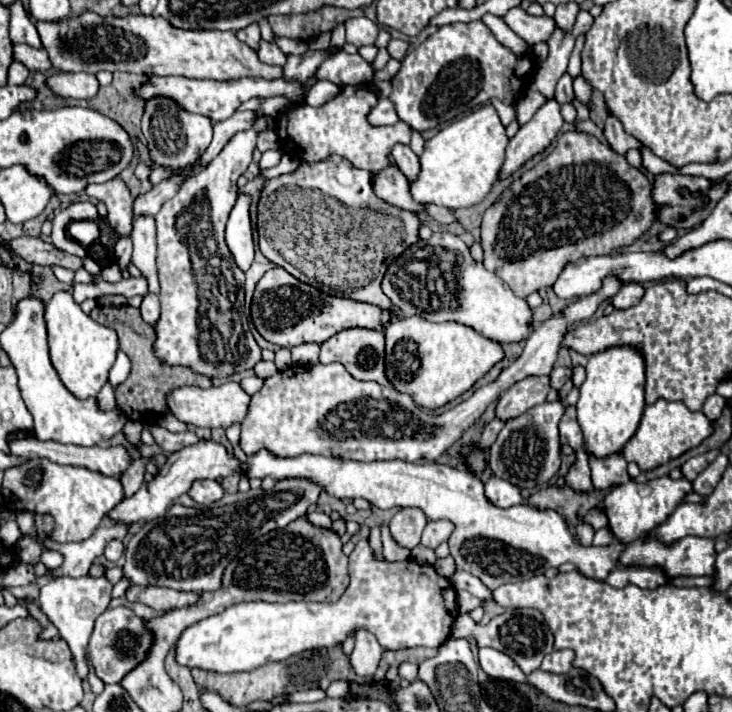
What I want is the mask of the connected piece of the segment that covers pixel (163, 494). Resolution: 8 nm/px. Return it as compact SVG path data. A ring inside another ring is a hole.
M200 441L196 445L184 447L168 457L168 461L158 469L158 473L152 477L152 481L148 481L148 483L144 481L142 487L132 497L124 497L108 513L108 519L116 521L116 523L124 523L124 525L136 525L136 523L142 525L156 517L164 517L166 509L174 503L174 499L178 499L182 493L186 493L190 489L192 481L218 479L218 477L226 477L226 475L234 473L234 471L238 471L238 461L232 455L228 455L220 443Z

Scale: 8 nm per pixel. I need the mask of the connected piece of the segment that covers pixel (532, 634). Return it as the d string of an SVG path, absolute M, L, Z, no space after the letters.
M508 609L486 625L472 621L470 615L458 615L456 621L452 623L450 637L468 637L468 641L474 641L478 647L498 649L498 651L510 655L526 675L532 673L534 669L538 669L544 655L552 653L552 649L554 649L552 631L548 629L548 623L544 621L544 615L538 609Z

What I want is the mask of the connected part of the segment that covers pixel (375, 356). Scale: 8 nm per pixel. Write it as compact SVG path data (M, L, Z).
M344 329L320 343L320 363L342 363L356 379L386 383L384 333L372 329Z

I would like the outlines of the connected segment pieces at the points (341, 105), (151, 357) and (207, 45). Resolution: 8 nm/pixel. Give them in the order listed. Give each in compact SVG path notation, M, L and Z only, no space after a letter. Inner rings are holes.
M346 85L332 101L322 107L310 107L306 103L290 107L278 119L278 137L284 153L298 161L324 161L330 155L346 157L354 167L368 171L382 171L390 165L390 151L396 143L410 145L412 129L406 123L388 127L368 125L368 113L376 105L376 93L366 85Z
M100 305L94 307L90 311L90 317L94 321L98 321L104 327L110 327L118 333L118 341L120 341L120 349L130 357L132 361L132 371L128 375L128 379L116 387L116 405L118 409L132 421L140 421L140 423L152 423L158 421L160 417L164 417L168 413L168 393L172 389L180 389L184 385L200 385L200 389L210 387L210 379L202 377L198 373L192 373L186 367L170 367L164 365L154 353L152 353L152 343L154 343L154 329L152 325L144 323L140 317L140 311L130 307L130 305L122 305L122 307L112 307L112 305Z
M82 13L80 17L68 17L58 23L36 23L36 29L40 33L42 45L50 55L50 61L56 69L76 73L92 73L98 71L128 71L128 73L156 73L156 75L182 75L190 79L214 79L214 81L228 81L236 77L268 77L276 79L280 77L280 67L266 65L258 59L258 53L250 49L248 45L240 43L232 31L182 31L172 27L162 17L98 17L96 13Z

